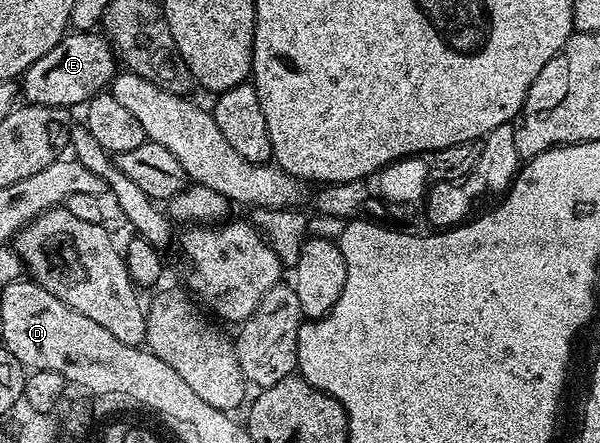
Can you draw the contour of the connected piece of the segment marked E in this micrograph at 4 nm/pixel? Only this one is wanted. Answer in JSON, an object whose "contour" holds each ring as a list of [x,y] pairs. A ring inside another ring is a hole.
{"contour":[[[96,30],[73,31],[66,33],[51,53],[43,53],[35,65],[26,69],[19,79],[19,91],[26,104],[73,109],[76,103],[84,105],[93,96],[102,94],[112,84],[118,70],[118,56],[104,34]]]}

